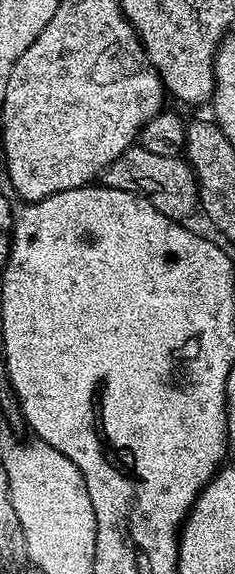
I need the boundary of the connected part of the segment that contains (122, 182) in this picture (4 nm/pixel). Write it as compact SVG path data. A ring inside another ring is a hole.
M139 143L134 144L132 149L123 151L119 159L115 159L102 171L100 184L118 189L119 191L131 191L146 197L155 208L163 211L172 221L184 222L199 209L199 190L197 188L197 176L193 168L184 156L172 157L171 155L155 155L147 151Z

